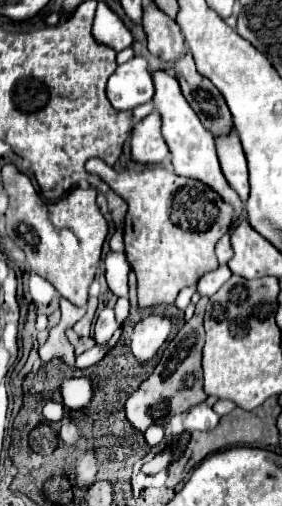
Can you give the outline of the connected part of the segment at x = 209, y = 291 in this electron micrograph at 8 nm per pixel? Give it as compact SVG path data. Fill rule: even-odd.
M219 265L215 271L209 271L205 273L199 283L197 283L197 293L199 295L213 295L215 291L219 291L219 287L231 277L231 271L227 265Z

